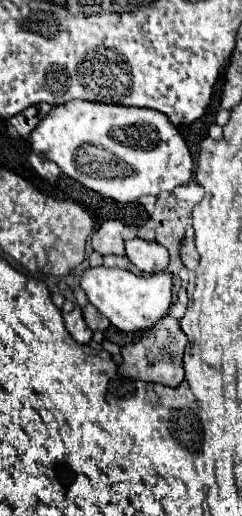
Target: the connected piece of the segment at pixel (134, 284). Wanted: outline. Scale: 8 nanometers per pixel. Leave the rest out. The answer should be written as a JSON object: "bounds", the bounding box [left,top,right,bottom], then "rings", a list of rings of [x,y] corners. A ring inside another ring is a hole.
{"bounds":[80,267,172,331],"rings":[[[88,267],[80,275],[80,287],[84,289],[88,301],[112,321],[122,331],[138,331],[138,329],[150,329],[158,319],[162,319],[168,313],[168,307],[172,303],[172,277],[168,273],[156,273],[156,275],[134,275],[126,269],[118,267]]]}

